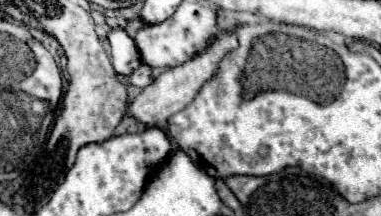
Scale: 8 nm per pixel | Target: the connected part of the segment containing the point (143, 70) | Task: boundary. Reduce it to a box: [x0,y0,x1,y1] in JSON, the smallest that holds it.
[117,65,151,87]

